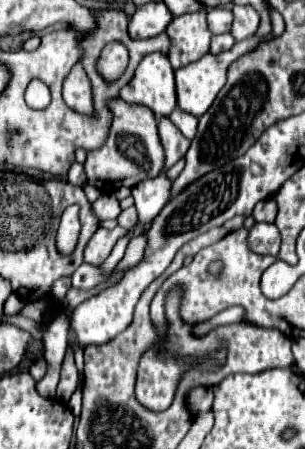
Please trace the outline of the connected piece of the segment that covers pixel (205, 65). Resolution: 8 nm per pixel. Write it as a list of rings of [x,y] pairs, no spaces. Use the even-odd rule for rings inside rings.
[[[274,32],[264,34],[264,36],[252,36],[248,40],[236,42],[232,50],[228,52],[220,52],[220,54],[204,54],[198,62],[192,62],[190,66],[182,66],[182,70],[176,70],[176,104],[180,110],[190,112],[194,116],[202,116],[214,102],[216,94],[222,90],[222,86],[226,84],[226,70],[230,66],[230,62],[238,60],[240,56],[244,56],[246,52],[252,52],[254,48],[258,48],[258,44],[262,40],[272,40],[276,38]]]

